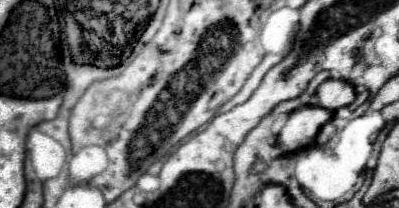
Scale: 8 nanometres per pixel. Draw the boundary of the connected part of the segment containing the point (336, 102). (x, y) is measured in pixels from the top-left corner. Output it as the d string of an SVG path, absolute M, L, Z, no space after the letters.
M328 79L318 87L316 97L318 97L318 107L324 107L328 111L336 111L340 107L350 105L356 99L356 93L354 93L352 85L346 81Z

